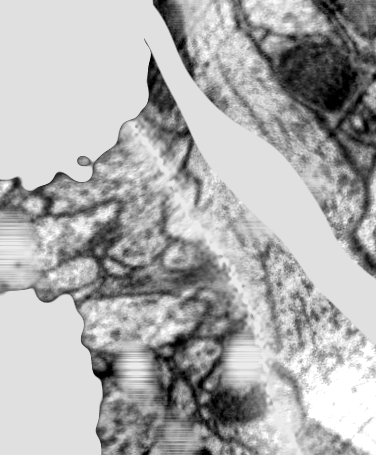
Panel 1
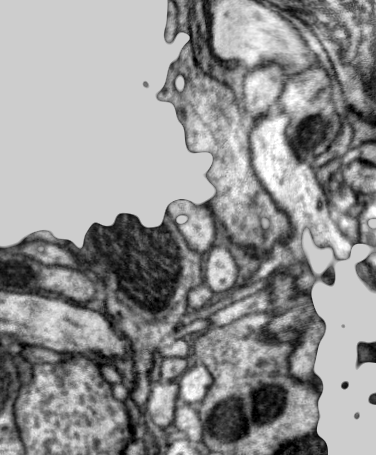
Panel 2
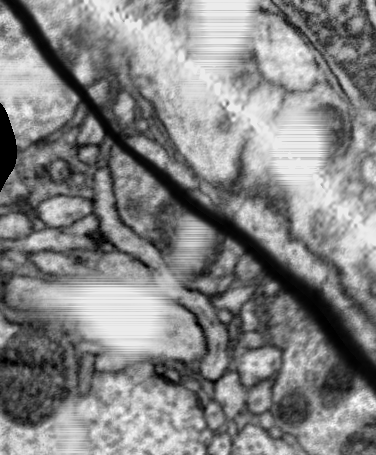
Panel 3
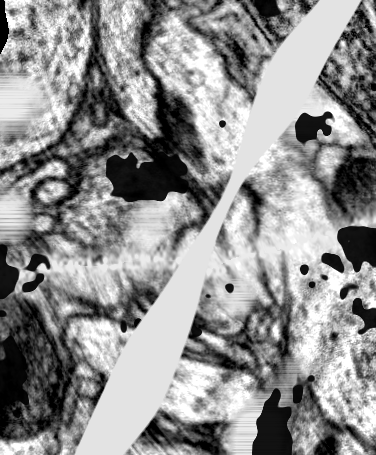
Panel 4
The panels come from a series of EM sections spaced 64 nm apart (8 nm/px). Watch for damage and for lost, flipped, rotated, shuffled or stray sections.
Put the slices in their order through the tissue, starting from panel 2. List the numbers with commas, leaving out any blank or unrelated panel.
2, 3, 4, 1

